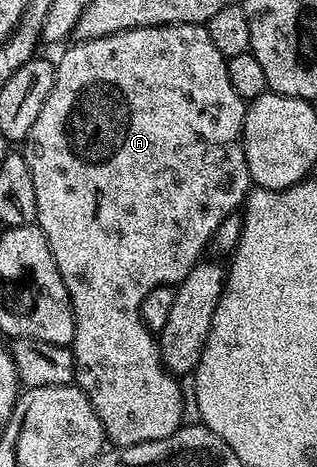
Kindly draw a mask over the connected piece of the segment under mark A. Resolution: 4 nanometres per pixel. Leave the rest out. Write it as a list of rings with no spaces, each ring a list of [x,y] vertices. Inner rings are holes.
[[[151,25],[111,33],[108,37],[99,37],[93,41],[77,40],[75,44],[61,55],[60,61],[55,62],[54,87],[46,103],[42,103],[42,112],[38,114],[38,119],[34,119],[34,127],[30,127],[22,142],[22,152],[34,179],[35,224],[39,225],[50,243],[54,263],[58,263],[62,283],[66,283],[66,291],[70,295],[72,314],[76,320],[74,339],[70,346],[76,360],[75,384],[79,385],[81,391],[90,399],[104,428],[105,438],[113,446],[150,443],[154,439],[166,439],[166,435],[174,435],[174,431],[180,428],[185,420],[184,393],[176,382],[179,380],[165,369],[157,338],[142,319],[142,299],[146,299],[146,295],[150,295],[154,287],[175,286],[182,279],[186,279],[197,261],[205,256],[204,248],[207,247],[208,240],[219,231],[220,224],[235,209],[237,212],[243,206],[250,192],[244,150],[246,102],[230,84],[227,60],[222,51],[214,47],[214,39],[210,39],[204,25]]]

